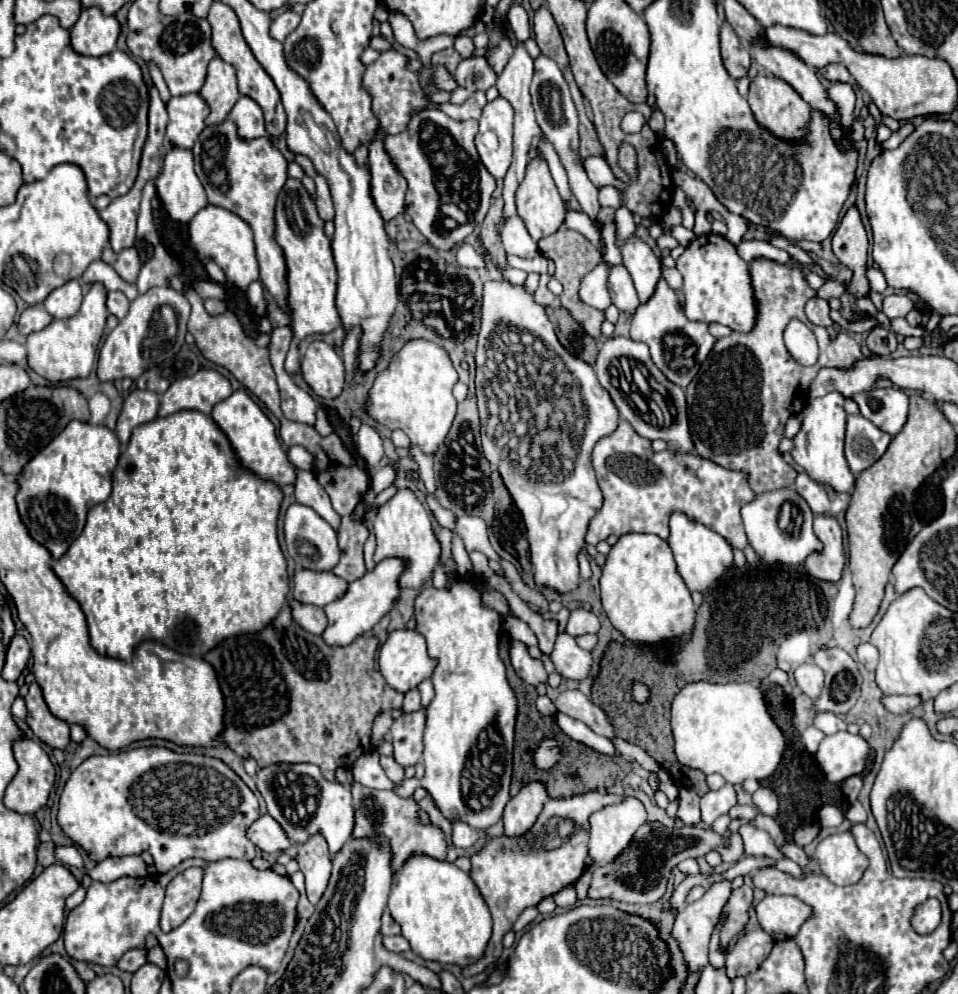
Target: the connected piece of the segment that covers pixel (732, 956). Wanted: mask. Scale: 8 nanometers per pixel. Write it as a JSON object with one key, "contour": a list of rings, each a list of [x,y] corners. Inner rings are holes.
{"contour":[[[761,928],[745,932],[727,952],[729,978],[747,976],[749,972],[755,972],[761,960],[765,960],[765,950],[769,948],[773,948],[773,938]]]}

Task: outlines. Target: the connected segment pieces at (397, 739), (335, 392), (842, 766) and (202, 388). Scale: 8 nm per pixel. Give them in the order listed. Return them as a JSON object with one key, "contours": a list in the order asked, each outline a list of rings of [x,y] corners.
{"contours":[[[[413,712],[407,716],[399,716],[391,726],[391,744],[393,758],[399,766],[415,766],[423,754],[423,728],[425,728],[425,712]]],[[[311,342],[301,360],[305,382],[321,398],[337,398],[345,386],[345,366],[333,346],[325,342]]],[[[837,732],[821,742],[815,756],[829,782],[843,782],[865,770],[867,754],[869,744],[859,734]]],[[[203,368],[193,376],[175,380],[161,396],[159,416],[169,416],[179,410],[199,410],[211,414],[213,406],[233,394],[231,382],[217,370]]]]}

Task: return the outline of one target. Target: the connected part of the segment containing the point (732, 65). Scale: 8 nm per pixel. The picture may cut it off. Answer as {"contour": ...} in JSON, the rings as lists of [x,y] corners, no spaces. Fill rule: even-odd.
{"contour":[[[723,22],[721,26],[721,56],[723,56],[723,64],[727,72],[733,78],[747,76],[751,66],[749,48],[745,48],[745,44],[737,38],[735,30],[727,22]]]}

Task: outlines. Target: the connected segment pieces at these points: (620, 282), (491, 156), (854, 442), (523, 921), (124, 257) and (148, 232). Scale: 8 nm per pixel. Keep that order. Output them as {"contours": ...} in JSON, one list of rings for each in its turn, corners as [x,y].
{"contours":[[[[623,264],[609,266],[607,286],[609,286],[609,294],[611,294],[613,304],[619,310],[625,310],[625,312],[633,314],[633,308],[637,308],[639,300],[637,300],[635,288],[633,288],[633,280],[631,280],[631,276],[629,276],[629,272]]],[[[499,96],[483,108],[475,146],[489,174],[503,178],[511,164],[513,146],[513,106],[505,98]]],[[[847,416],[845,434],[845,458],[849,470],[857,476],[871,464],[875,464],[889,446],[889,434],[879,430],[863,416]]],[[[527,908],[519,918],[517,918],[517,922],[515,922],[515,926],[513,926],[513,930],[515,932],[519,932],[519,930],[523,930],[535,916],[537,916],[539,912],[537,912],[537,908]]],[[[125,248],[119,252],[117,262],[113,264],[113,268],[117,270],[117,274],[127,280],[127,282],[137,282],[139,270],[141,270],[141,256],[137,252],[137,248]]],[[[151,180],[151,184],[143,188],[141,212],[139,212],[139,218],[137,218],[137,240],[145,242],[149,246],[159,244],[159,236],[157,236],[157,230],[153,226],[153,216],[151,216],[151,198],[153,196],[155,196],[155,182]]]]}

